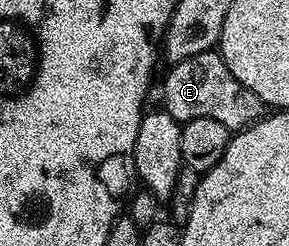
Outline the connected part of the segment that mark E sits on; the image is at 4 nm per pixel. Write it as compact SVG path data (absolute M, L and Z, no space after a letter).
M220 52L193 53L189 57L180 58L177 66L165 77L165 86L161 89L161 97L165 100L164 112L170 113L179 122L191 119L216 119L231 131L240 131L261 121L266 116L267 106L255 91L247 91L243 83L239 83L231 75L227 63Z

